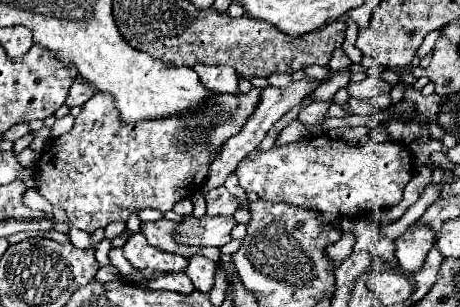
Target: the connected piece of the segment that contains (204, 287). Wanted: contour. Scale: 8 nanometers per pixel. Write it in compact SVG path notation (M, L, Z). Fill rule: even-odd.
M196 253L188 259L188 267L184 273L192 279L198 291L210 291L214 285L214 269L216 269L216 263L212 259Z

